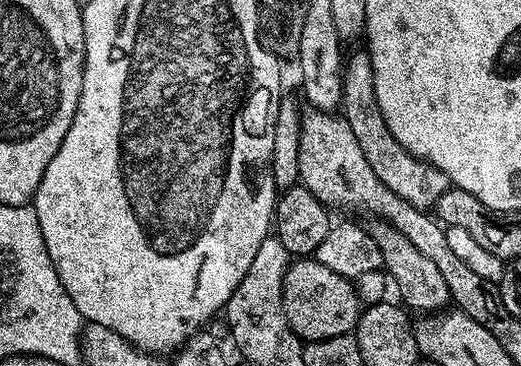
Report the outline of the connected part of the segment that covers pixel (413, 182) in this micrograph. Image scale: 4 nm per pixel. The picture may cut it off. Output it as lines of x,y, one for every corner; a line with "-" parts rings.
368,52
348,54
343,65
343,96
340,112
347,123
351,123
351,132
359,147
363,147
363,155
367,155
367,163
371,163
371,171
379,175
379,183
389,187
399,199
403,199
416,209
432,210
437,200
451,188
451,183
439,167
426,161
420,161
415,155
406,151
399,139
387,131
387,123
383,123
383,111
379,111
379,103
375,99
375,75
371,67

